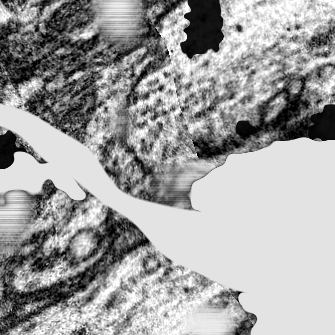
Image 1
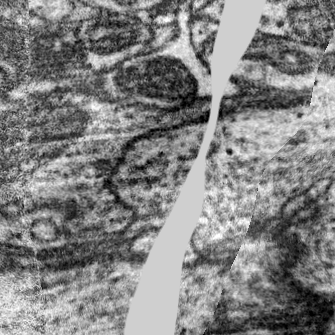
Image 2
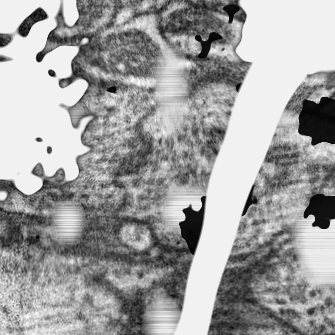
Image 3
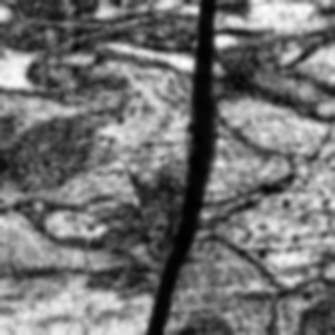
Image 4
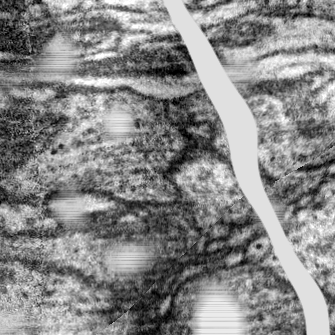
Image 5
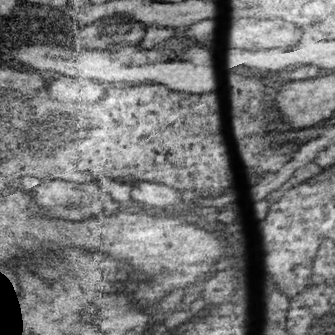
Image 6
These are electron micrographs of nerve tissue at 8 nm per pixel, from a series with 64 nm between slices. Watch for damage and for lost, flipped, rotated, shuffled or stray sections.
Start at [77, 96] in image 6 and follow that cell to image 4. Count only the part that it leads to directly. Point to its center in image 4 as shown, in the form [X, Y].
[78, 61]

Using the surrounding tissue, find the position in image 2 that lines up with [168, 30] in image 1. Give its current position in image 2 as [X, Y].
[197, 131]

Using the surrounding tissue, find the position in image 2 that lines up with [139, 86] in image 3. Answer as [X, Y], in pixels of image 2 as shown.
[151, 108]

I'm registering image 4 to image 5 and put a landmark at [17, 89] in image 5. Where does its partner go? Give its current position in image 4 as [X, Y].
[53, 61]

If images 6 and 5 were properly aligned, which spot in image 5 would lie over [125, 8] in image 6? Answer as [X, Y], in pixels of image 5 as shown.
[90, 18]

